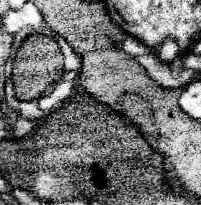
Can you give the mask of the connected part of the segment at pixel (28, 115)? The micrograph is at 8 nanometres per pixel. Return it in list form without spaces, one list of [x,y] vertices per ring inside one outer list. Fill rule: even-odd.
[[[18,102],[20,106],[28,106],[28,108],[20,108],[20,112],[16,112],[18,116],[22,116],[22,118],[26,118],[26,120],[38,120],[38,118],[42,118],[44,116],[44,112],[42,112],[42,108],[40,108],[40,104],[38,102]]]

